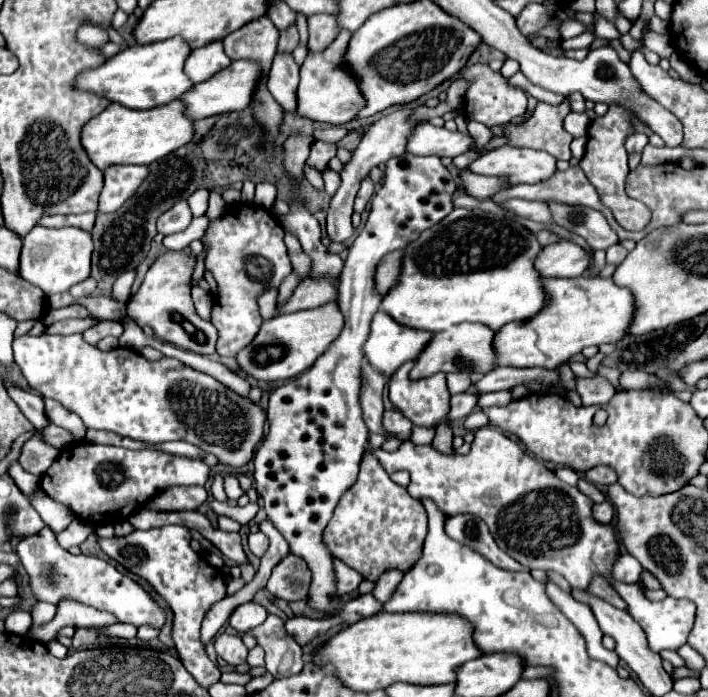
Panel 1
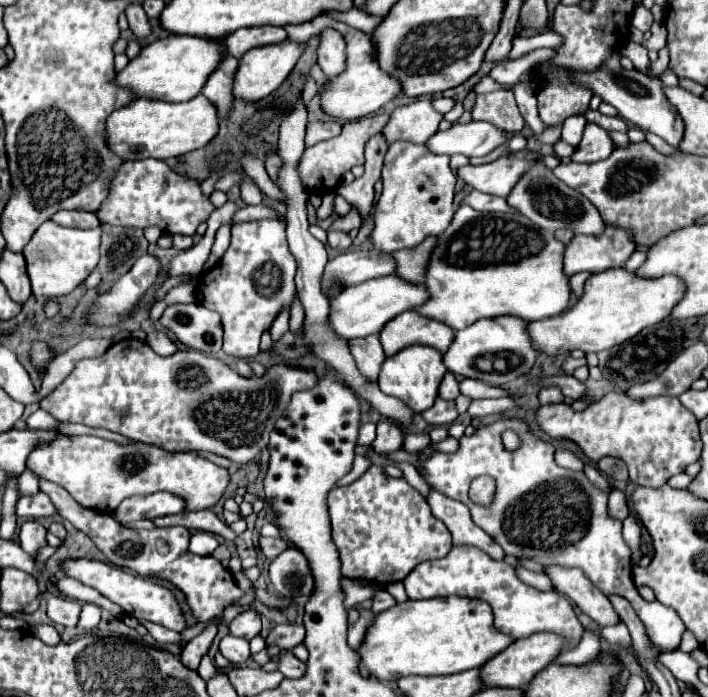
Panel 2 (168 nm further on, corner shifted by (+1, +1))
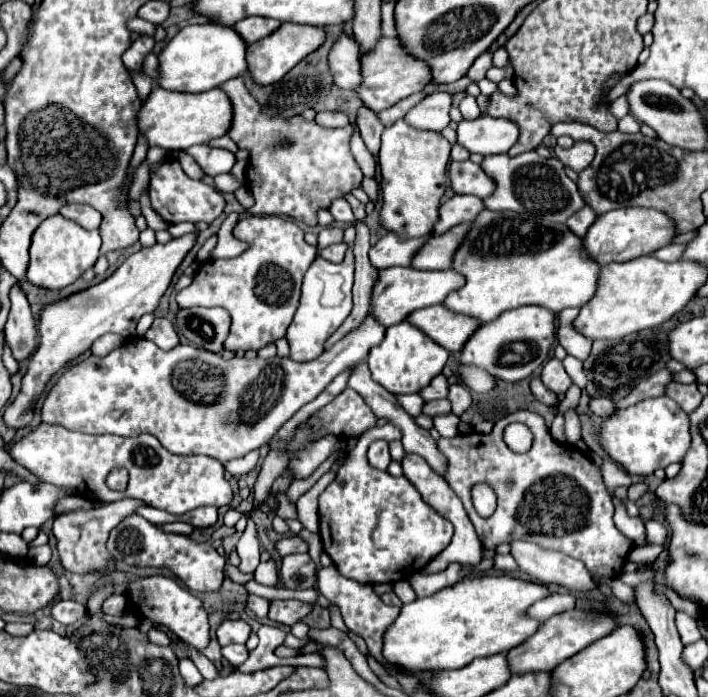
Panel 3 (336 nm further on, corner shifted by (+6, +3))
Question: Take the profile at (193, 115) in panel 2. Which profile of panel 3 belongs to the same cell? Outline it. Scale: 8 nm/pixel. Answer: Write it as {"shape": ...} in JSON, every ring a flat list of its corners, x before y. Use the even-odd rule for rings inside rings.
{"shape":[[153,87,147,101,143,101,137,113,137,129,149,143,149,147,161,147,165,151,189,149,197,143,209,143,227,133,231,121,231,105,221,89,205,93,169,93,161,87]]}

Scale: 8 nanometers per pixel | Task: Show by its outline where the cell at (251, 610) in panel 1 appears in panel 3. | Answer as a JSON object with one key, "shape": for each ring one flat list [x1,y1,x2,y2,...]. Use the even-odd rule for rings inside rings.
{"shape":[[233,619,233,621,223,621,221,627,217,629,217,639,221,645,229,643,245,643,251,635,251,625,245,619]]}

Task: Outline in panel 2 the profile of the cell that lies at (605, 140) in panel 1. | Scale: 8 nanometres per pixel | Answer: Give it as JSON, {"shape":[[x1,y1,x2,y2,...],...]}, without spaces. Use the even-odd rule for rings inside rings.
{"shape":[[588,123,584,129,584,137,578,145,578,149,572,155,572,161,576,163,596,163,606,159,610,153,614,151,614,143,608,135,608,131,604,131,598,125]]}

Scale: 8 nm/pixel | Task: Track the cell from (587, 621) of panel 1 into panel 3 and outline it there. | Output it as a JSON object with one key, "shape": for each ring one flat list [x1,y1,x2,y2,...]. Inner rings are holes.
{"shape":[[497,553,495,555,495,569,505,571,505,573,513,573,513,571,519,571,519,565,511,555,499,555]]}

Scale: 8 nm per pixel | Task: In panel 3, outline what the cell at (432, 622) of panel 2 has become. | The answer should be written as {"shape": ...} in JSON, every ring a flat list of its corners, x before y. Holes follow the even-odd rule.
{"shape":[[473,577,431,597,401,607,399,617,383,635,383,659,403,671,461,669,475,657,507,653,531,637,539,621,525,617,529,605,549,595,547,587,513,577]]}

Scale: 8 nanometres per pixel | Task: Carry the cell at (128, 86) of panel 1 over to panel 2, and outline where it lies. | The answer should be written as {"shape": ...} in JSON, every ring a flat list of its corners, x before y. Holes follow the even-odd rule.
{"shape":[[170,35,166,39,158,39,146,45,140,51,140,55,132,59,128,67,116,75,114,83,130,87,138,97,146,99,158,99,168,103,190,101,202,91,206,79,212,75,214,67,222,63,224,55,226,47,222,41,212,41,194,35]]}

